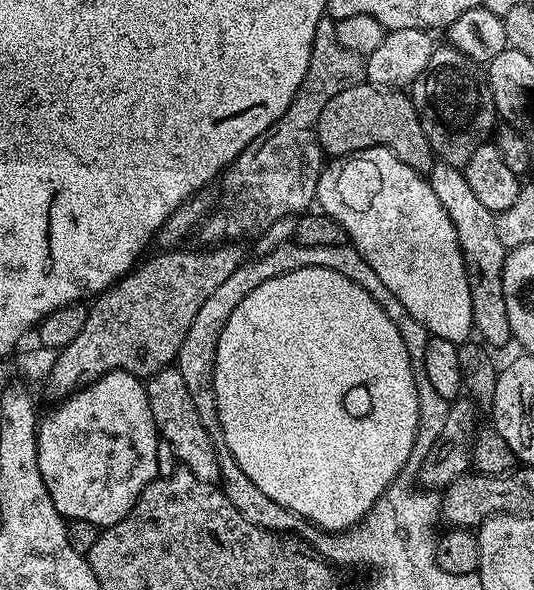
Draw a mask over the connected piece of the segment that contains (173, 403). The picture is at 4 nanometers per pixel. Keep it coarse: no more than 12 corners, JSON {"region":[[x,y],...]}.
{"region":[[176,366],[145,381],[179,465],[218,484],[219,449]]}

